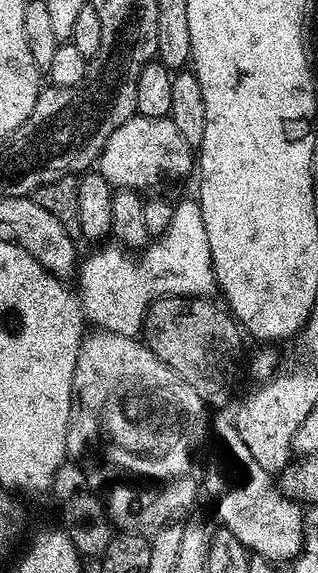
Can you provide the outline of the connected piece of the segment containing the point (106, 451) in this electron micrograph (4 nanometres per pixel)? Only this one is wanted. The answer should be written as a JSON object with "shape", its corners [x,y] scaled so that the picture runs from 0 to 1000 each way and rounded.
{"shape":[[[292,576],[267,583],[252,593],[252,614],[239,618],[239,635],[233,637],[233,665],[226,667],[226,688],[233,691],[233,709],[226,714],[226,733],[208,756],[214,771],[214,794],[264,820],[270,839],[289,848],[292,857],[327,873],[327,883],[340,888],[340,904],[381,928],[443,937],[475,937],[513,920],[525,920],[544,911],[604,876],[616,871],[616,862],[635,857],[635,822],[616,817],[616,799],[629,794],[629,778],[642,773],[642,757],[657,757],[660,731],[642,726],[648,707],[597,672],[547,644],[535,644],[437,590],[409,585],[374,585],[355,578]]]}

